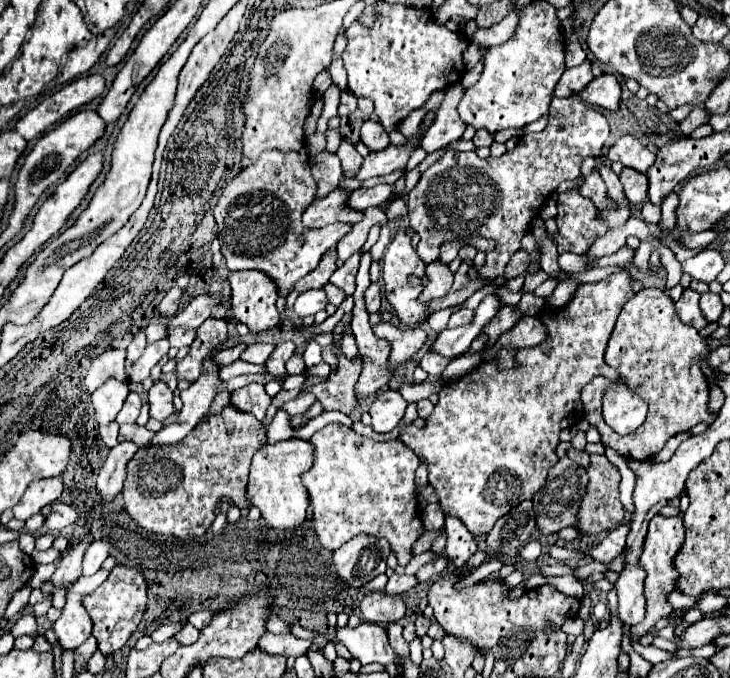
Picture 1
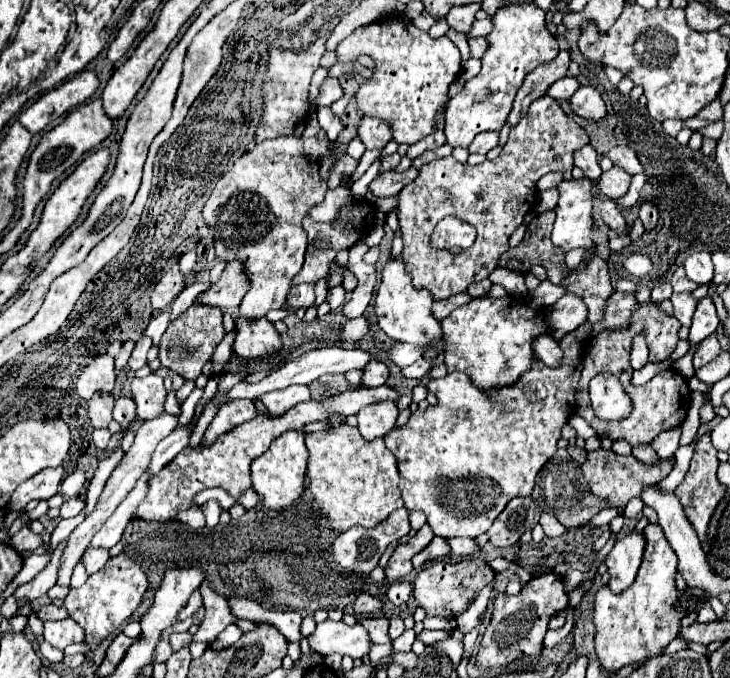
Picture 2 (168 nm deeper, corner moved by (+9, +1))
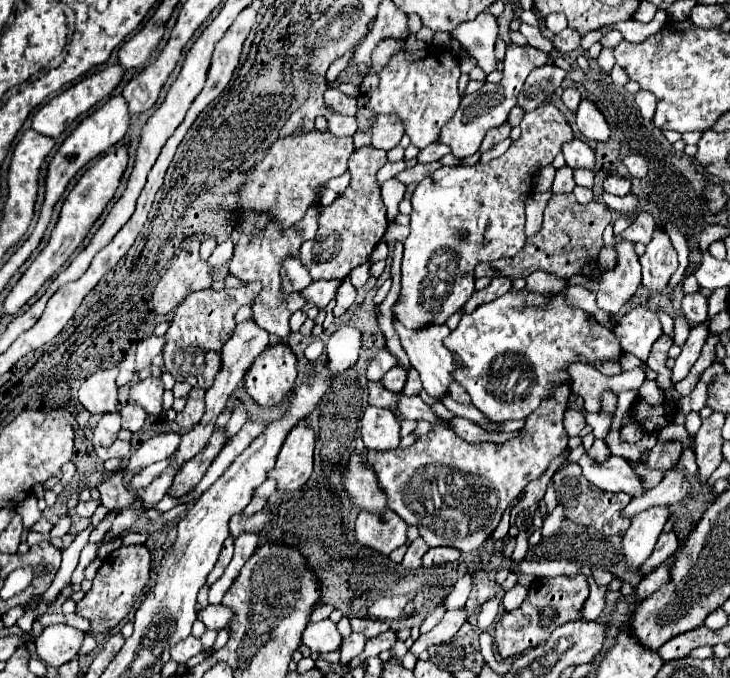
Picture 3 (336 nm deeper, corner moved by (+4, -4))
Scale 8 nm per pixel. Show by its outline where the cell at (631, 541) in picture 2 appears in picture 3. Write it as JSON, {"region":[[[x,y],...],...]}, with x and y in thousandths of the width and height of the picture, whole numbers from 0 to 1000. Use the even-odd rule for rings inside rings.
{"region":[[[892,748],[873,763],[867,763],[864,777],[853,786],[853,822],[862,842],[875,842],[875,836],[892,822],[900,792],[914,771],[911,748]]]}

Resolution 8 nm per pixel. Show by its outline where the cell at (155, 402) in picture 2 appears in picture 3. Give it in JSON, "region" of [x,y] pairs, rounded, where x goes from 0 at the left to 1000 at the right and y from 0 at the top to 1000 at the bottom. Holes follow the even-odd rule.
{"region":[[[212,556],[188,562],[179,571],[179,588],[188,597],[193,597],[204,615],[212,615],[212,618],[223,618],[223,591],[221,591],[223,580],[226,580],[223,562]]]}

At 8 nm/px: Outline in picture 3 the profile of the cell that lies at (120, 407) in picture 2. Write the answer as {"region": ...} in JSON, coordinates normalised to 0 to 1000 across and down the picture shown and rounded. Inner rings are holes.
{"region":[[[174,594],[166,606],[166,630],[168,633],[177,633],[177,636],[190,636],[193,630],[196,630],[196,624],[199,624],[199,615],[201,615],[201,609],[188,597],[188,594]]]}

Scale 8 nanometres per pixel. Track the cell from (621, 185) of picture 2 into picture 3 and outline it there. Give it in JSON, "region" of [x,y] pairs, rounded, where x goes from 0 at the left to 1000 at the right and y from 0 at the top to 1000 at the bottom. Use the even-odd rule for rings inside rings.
{"region":[[[834,258],[826,267],[826,279],[829,279],[829,285],[853,291],[853,288],[859,288],[864,282],[864,267],[856,264],[856,261],[848,261],[848,258]]]}

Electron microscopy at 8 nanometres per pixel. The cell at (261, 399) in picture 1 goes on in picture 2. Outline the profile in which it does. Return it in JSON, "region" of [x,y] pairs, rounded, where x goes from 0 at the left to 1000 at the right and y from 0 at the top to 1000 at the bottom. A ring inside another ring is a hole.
{"region":[[[318,590],[312,596],[307,596],[299,605],[299,611],[293,614],[293,619],[288,622],[274,658],[293,655],[293,649],[301,640],[310,640],[312,634],[321,634],[323,628],[329,628],[337,619],[345,619],[348,614],[351,614],[351,602],[348,602],[345,590]]]}

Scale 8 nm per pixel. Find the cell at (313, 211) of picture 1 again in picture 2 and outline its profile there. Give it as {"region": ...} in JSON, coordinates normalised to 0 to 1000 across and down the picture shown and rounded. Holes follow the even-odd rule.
{"region":[[[463,274],[458,280],[449,280],[444,298],[433,307],[427,307],[422,313],[422,319],[430,324],[430,327],[455,327],[463,322],[463,313],[471,301],[482,298],[482,283],[479,277],[471,277],[471,274]]]}

